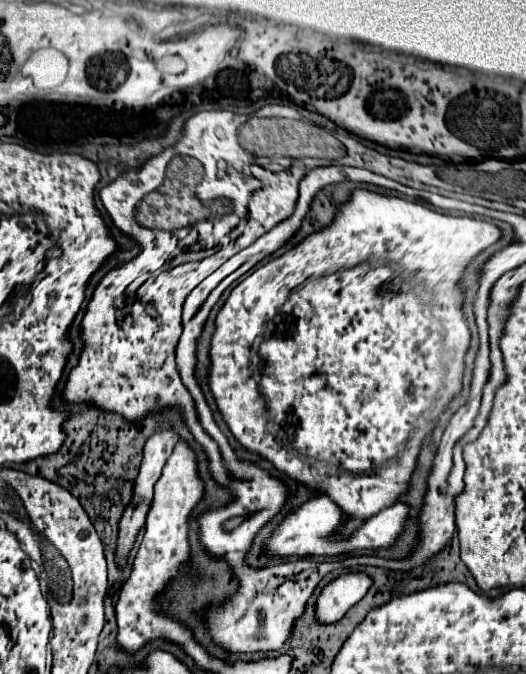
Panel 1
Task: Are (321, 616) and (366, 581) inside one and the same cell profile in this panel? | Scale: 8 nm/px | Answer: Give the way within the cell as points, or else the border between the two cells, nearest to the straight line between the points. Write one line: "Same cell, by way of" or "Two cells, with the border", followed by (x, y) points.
Same cell, by way of (335, 611)

